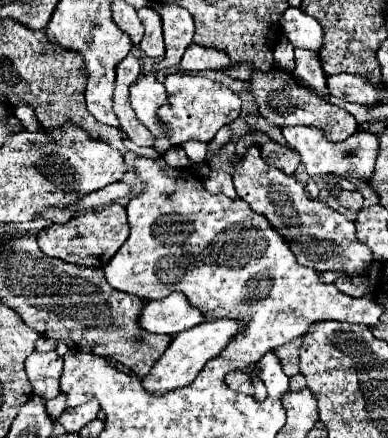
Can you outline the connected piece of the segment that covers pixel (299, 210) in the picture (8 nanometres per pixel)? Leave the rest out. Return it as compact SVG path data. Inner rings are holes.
M250 146L244 156L236 156L230 164L234 168L232 178L238 196L246 200L254 212L264 214L270 220L270 224L288 240L290 250L296 254L296 260L300 264L318 272L340 270L344 274L362 274L372 262L370 248L356 238L354 222L326 206L324 202L310 200L306 196L304 184L266 164L258 146Z

